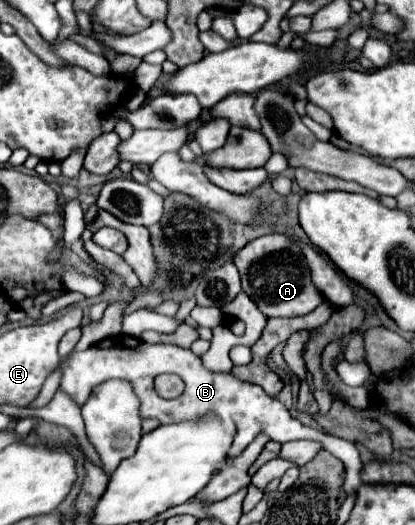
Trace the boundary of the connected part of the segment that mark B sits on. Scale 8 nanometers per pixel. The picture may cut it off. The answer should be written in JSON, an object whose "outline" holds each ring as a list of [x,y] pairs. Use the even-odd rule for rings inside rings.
{"outline":[[[119,334],[119,336],[105,338],[83,352],[73,352],[67,360],[59,364],[59,368],[61,368],[59,390],[71,396],[71,400],[77,406],[83,406],[87,402],[87,398],[91,396],[91,390],[97,384],[103,384],[113,378],[129,380],[133,384],[133,392],[137,392],[137,398],[141,400],[141,418],[155,418],[159,420],[159,424],[179,424],[179,422],[199,420],[201,416],[219,414],[223,410],[233,422],[239,424],[239,438],[233,440],[227,452],[227,458],[239,456],[243,448],[247,448],[247,444],[251,444],[255,436],[261,432],[265,432],[269,440],[279,442],[279,444],[289,442],[289,440],[315,440],[345,464],[343,488],[347,494],[355,492],[363,484],[361,480],[363,462],[359,458],[355,444],[337,436],[329,436],[323,430],[313,430],[309,426],[303,426],[299,420],[291,418],[287,408],[277,398],[267,396],[261,386],[243,382],[229,372],[217,374],[217,372],[207,370],[201,364],[199,356],[195,356],[191,350],[183,350],[173,344],[145,344],[139,338]],[[157,374],[177,374],[185,382],[183,394],[175,400],[163,400],[161,396],[157,396],[157,392],[153,390],[153,378]]]}

